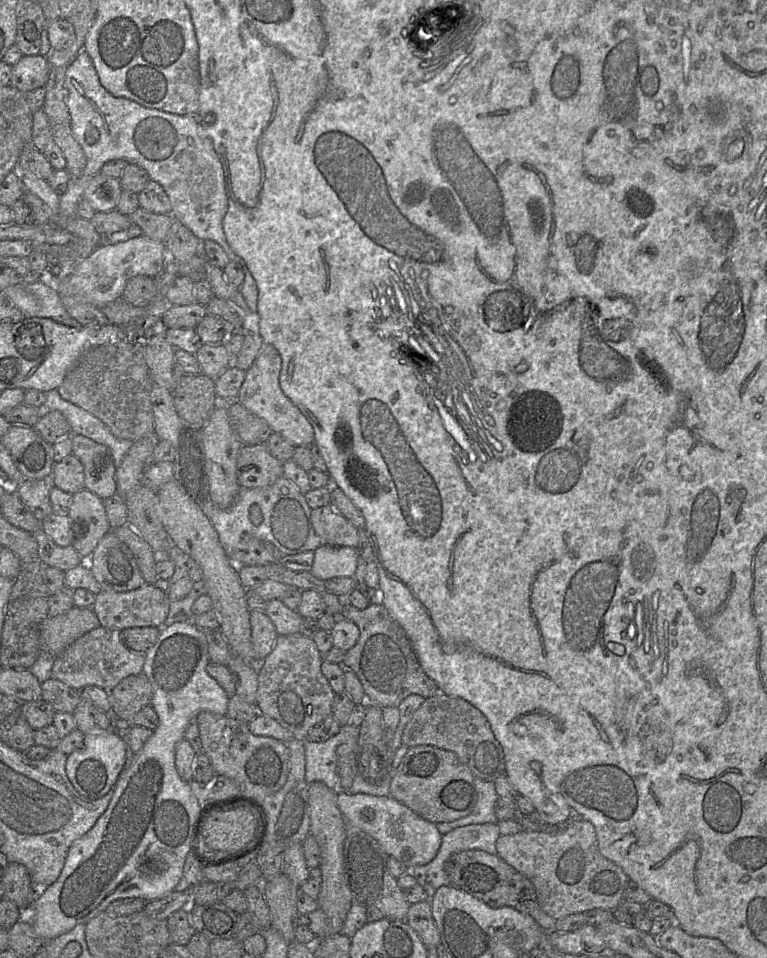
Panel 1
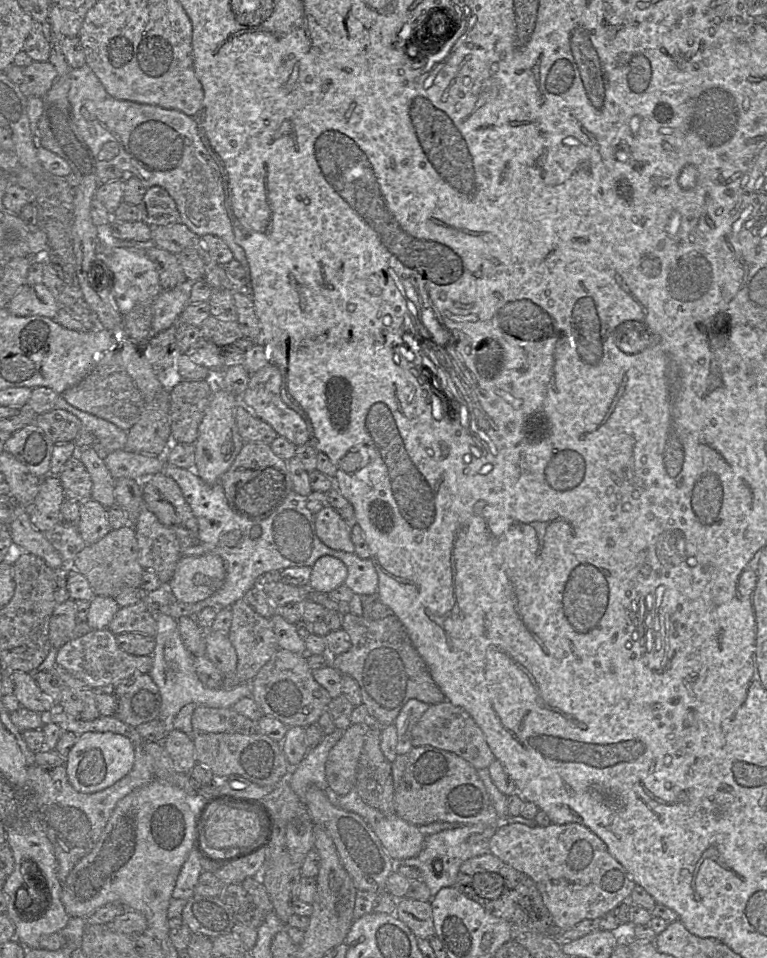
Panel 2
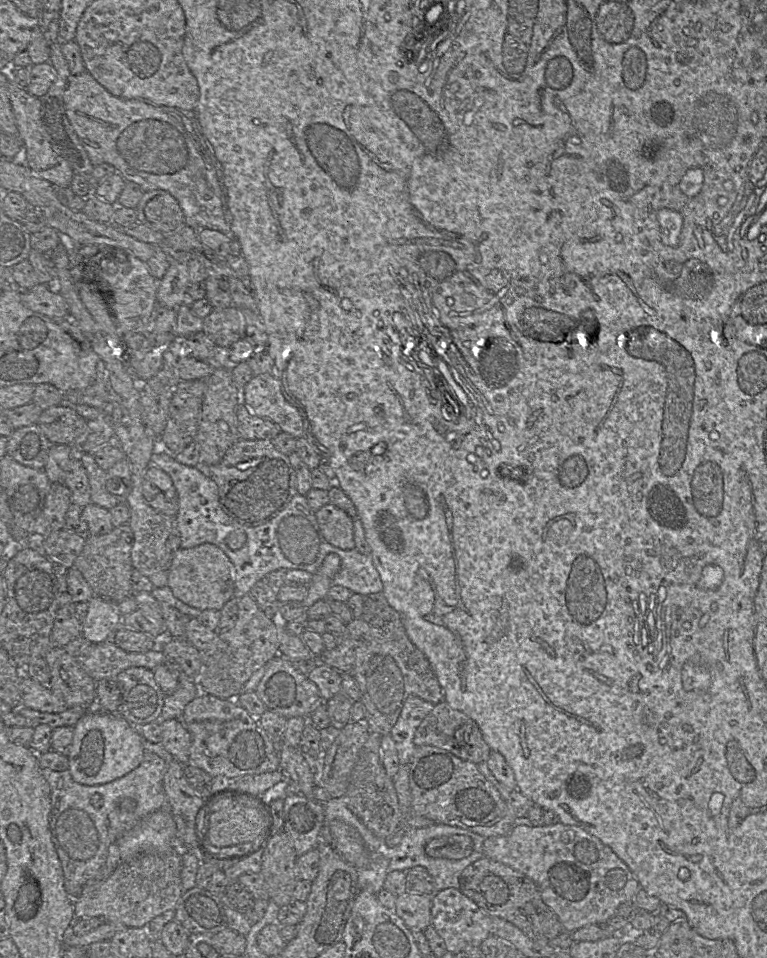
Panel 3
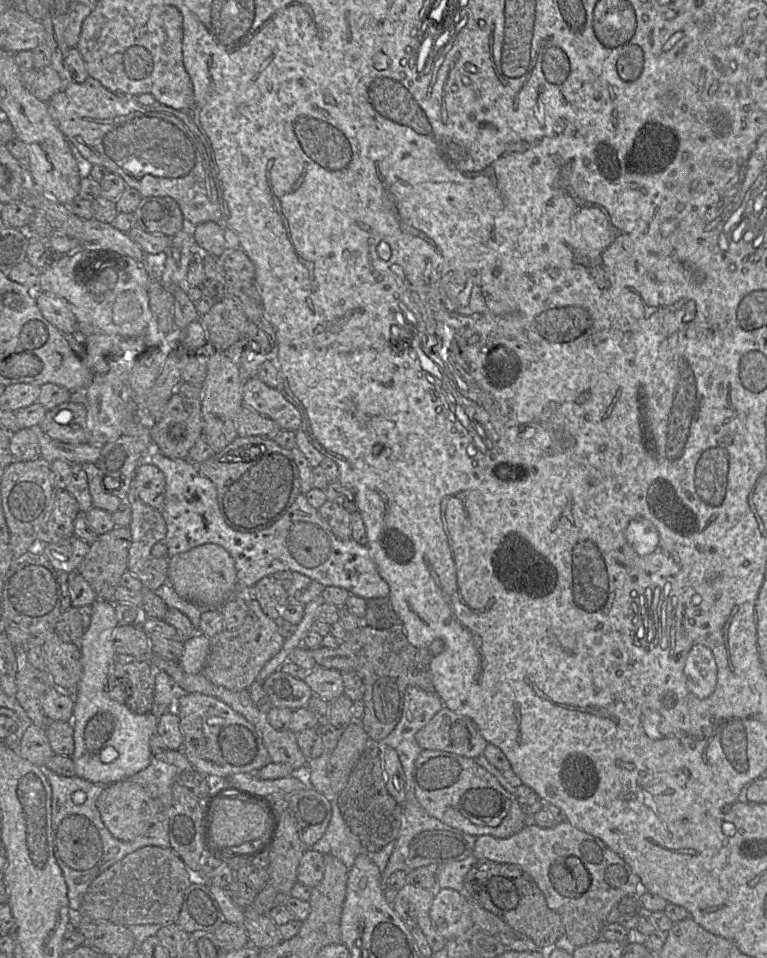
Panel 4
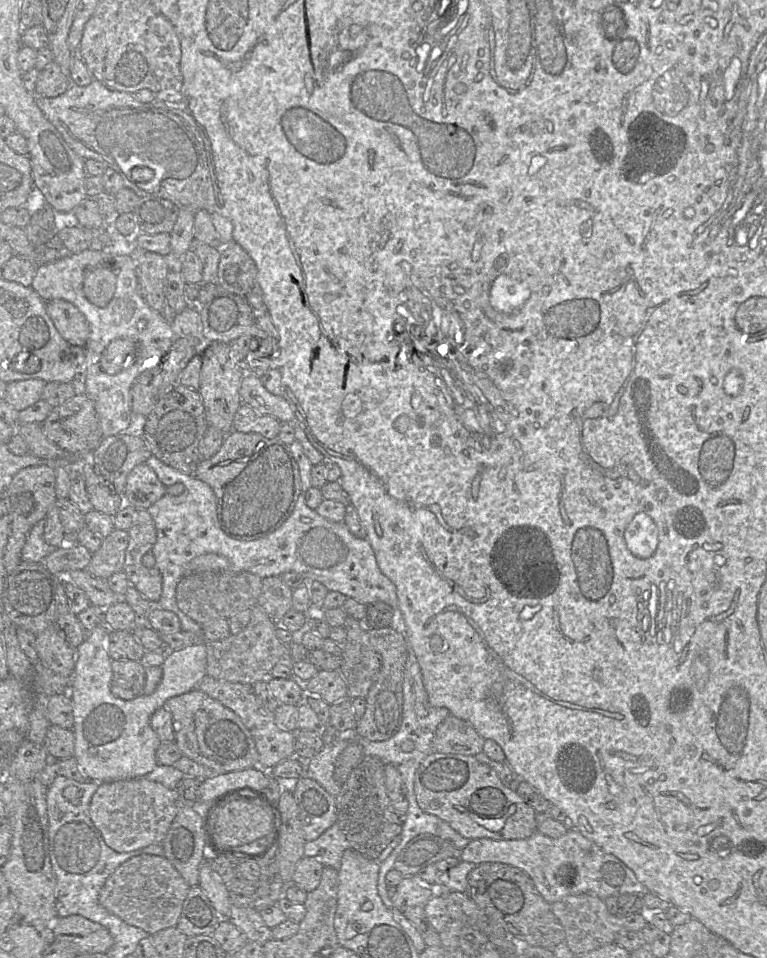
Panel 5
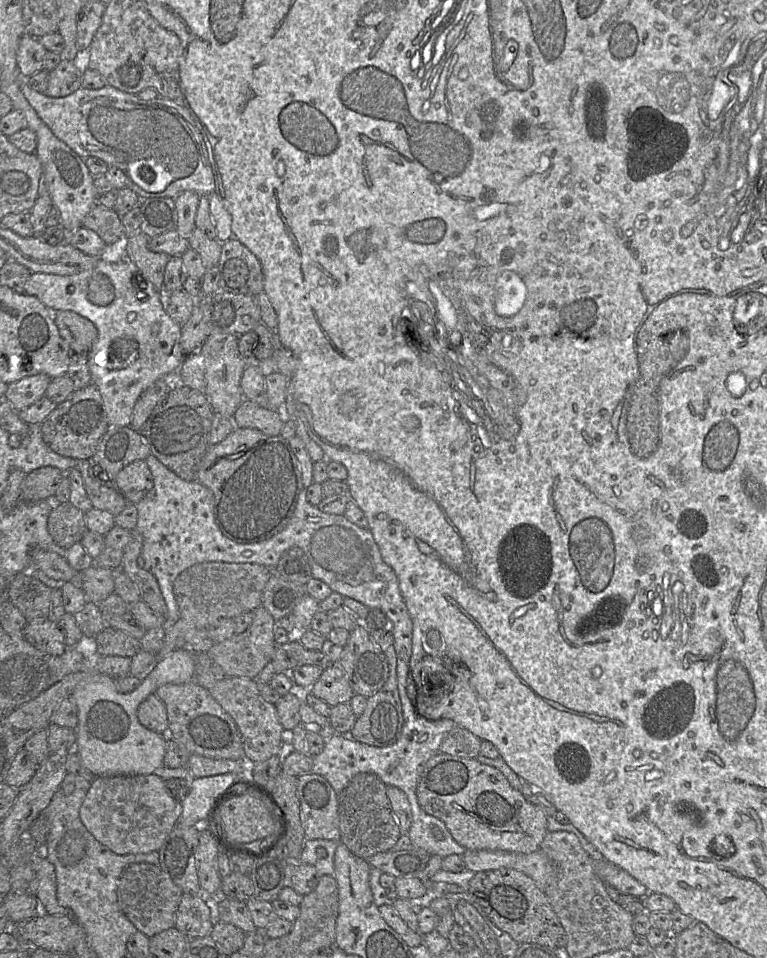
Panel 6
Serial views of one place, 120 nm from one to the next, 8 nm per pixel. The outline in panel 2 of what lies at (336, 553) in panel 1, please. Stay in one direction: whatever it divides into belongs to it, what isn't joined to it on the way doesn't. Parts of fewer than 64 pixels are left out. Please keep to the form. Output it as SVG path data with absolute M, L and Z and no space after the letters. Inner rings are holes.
M320 557L312 567L309 586L312 590L329 593L342 585L347 577L346 565L336 557Z

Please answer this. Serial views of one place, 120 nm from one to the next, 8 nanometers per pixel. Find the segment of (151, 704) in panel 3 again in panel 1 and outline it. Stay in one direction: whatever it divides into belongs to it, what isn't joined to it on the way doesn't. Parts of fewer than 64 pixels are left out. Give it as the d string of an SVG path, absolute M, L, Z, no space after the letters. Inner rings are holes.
M142 672L121 680L111 691L113 712L132 721L136 714L152 703L153 688Z

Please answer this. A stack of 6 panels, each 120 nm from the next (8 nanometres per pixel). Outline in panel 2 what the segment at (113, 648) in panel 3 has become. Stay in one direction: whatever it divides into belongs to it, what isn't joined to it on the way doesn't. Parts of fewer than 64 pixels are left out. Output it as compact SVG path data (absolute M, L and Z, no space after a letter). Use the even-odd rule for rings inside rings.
M108 628L91 630L83 636L71 639L58 649L56 656L57 666L64 668L91 688L115 686L134 674L149 673L152 664L152 656L135 656L120 649L116 635Z

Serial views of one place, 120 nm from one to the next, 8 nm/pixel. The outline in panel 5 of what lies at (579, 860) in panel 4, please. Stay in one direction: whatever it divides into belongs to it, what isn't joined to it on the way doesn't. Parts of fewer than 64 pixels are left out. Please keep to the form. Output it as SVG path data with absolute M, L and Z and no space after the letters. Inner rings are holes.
M574 828L558 838L551 838L537 830L525 839L471 840L462 849L460 859L475 865L487 862L504 863L523 870L549 904L570 895L590 894L604 900L608 896L648 892L628 866L614 855L603 851Z

